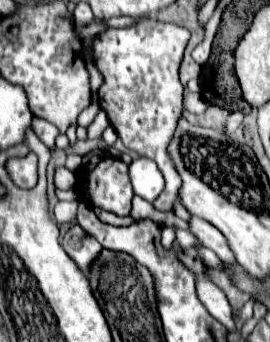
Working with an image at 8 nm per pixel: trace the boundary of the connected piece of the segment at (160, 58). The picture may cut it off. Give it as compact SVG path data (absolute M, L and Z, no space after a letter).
M153 17L141 19L131 27L105 29L93 39L93 59L103 75L99 87L101 109L107 113L123 145L141 157L153 159L165 177L165 189L153 201L157 211L171 211L181 187L179 173L167 155L167 139L171 139L171 131L175 131L175 123L181 115L183 85L179 81L179 65L187 41L187 29Z

